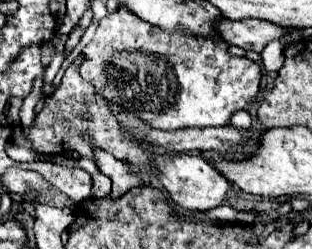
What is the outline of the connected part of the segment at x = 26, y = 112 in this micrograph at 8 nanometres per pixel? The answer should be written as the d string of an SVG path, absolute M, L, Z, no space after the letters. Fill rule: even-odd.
M43 75L34 80L32 92L23 100L23 105L20 109L20 122L24 127L30 127L35 119L35 106L43 96L41 91L43 86Z

